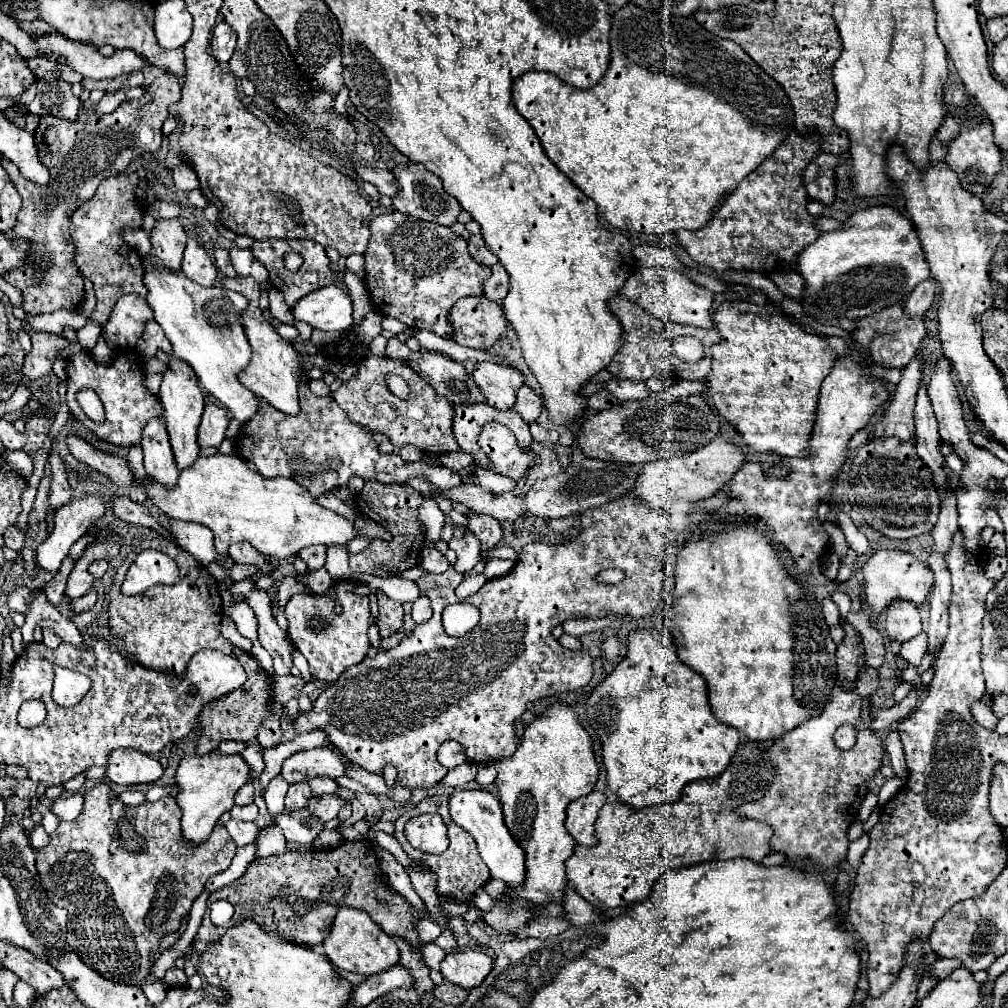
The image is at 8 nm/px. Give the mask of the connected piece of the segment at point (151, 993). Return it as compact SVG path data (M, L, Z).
M154 981L154 983L144 983L144 985L142 985L142 991L144 991L144 995L146 995L152 1003L160 1003L162 997L164 997L164 993L166 993L166 985L164 985L164 983L158 983L158 981Z

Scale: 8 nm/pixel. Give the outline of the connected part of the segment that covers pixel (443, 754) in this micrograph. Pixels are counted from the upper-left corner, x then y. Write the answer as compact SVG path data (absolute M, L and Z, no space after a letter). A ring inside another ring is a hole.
M446 741L440 749L438 749L438 761L446 767L446 769L454 769L462 763L466 763L466 755L464 749L460 745L454 745L452 741Z

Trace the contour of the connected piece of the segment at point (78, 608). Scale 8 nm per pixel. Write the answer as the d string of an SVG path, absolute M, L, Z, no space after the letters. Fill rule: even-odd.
M90 587L82 597L72 599L70 607L72 607L72 611L74 611L74 613L84 613L84 611L92 609L92 607L94 607L94 603L96 603L96 591L94 591L94 587Z

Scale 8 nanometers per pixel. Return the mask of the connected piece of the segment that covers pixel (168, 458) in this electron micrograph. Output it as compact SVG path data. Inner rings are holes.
M154 417L154 421L146 423L142 431L142 449L148 477L172 487L178 479L178 467L170 449L164 417Z

